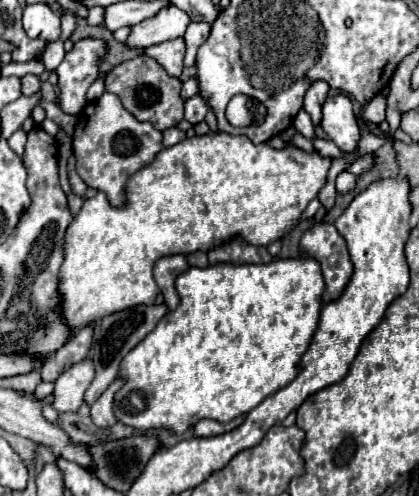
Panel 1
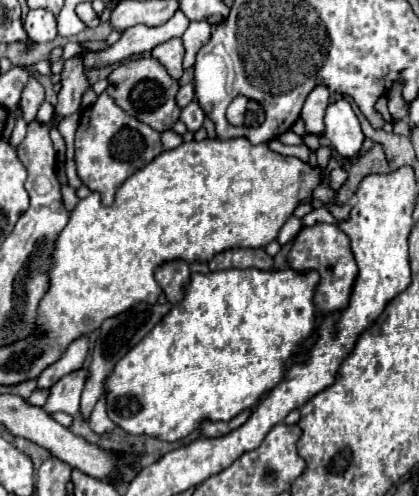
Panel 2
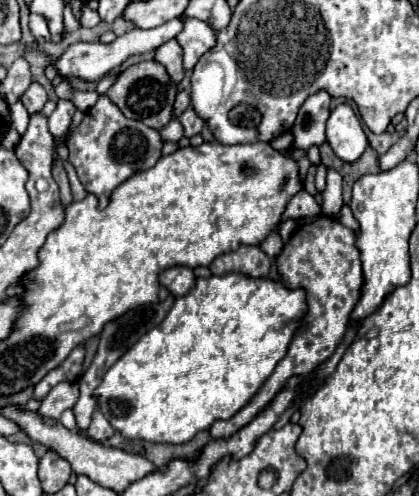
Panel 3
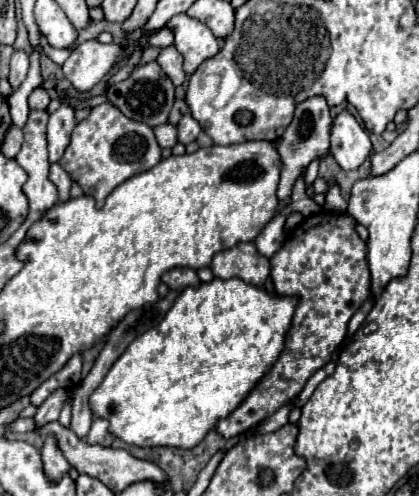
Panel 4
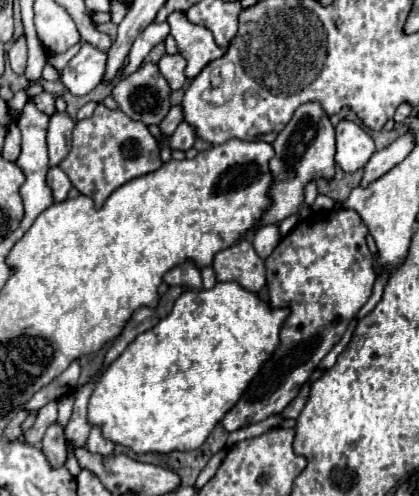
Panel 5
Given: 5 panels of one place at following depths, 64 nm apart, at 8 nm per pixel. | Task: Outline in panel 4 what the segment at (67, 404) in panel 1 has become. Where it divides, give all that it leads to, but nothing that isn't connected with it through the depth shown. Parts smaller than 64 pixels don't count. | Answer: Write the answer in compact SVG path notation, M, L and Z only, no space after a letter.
M64 390L54 392L52 396L48 396L48 400L42 406L38 406L38 412L34 416L36 428L42 428L44 424L58 420L58 414L60 414L60 408L62 408L66 396L68 396L68 392L64 392Z

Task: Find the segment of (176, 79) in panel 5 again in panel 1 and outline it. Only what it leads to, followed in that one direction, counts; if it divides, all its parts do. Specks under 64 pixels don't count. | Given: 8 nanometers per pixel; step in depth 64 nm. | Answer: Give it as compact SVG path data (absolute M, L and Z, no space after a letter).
M174 38L164 44L156 44L152 48L146 48L144 54L158 60L158 64L164 66L164 70L170 76L178 78L182 74L182 68L184 68L182 66L182 60L184 60L184 40L182 38Z

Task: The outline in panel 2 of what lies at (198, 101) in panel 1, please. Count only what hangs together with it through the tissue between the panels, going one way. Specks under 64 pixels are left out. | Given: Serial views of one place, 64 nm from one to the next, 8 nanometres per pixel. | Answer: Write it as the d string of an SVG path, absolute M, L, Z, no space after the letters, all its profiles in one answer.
M196 100L190 102L188 108L184 108L184 110L180 112L180 120L186 124L186 128L188 128L190 132L196 132L196 130L202 126L204 118L206 118L206 116L204 116L202 108L196 104Z

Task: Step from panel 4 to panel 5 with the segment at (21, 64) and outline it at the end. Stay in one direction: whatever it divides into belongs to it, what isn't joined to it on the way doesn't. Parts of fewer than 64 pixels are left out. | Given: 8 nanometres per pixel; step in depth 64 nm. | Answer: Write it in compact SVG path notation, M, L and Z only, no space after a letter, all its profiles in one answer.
M20 36L20 38L16 38L8 46L8 60L10 60L10 66L12 66L12 70L16 74L24 74L24 70L26 70L26 58L28 58L26 36Z

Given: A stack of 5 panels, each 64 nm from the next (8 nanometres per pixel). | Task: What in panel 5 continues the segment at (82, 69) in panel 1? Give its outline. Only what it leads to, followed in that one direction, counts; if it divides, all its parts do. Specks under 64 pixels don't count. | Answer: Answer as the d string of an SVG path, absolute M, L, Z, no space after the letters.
M56 112L50 118L50 128L48 128L50 166L58 166L68 156L68 148L72 142L72 128L74 122L66 112Z

